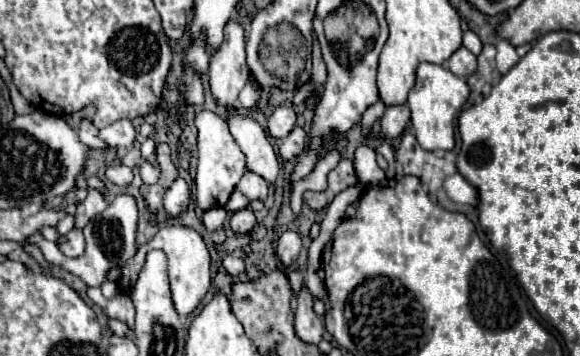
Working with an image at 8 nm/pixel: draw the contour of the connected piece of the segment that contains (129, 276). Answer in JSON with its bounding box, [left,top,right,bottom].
[121,225,211,315]

